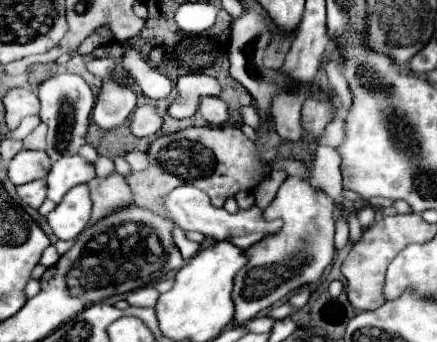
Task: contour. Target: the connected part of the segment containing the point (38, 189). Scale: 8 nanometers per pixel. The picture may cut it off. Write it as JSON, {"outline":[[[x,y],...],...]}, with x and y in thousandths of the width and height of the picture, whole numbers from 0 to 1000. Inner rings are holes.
{"outline":[[[85,523],[85,529],[71,529],[71,535],[57,535],[57,541],[43,541],[39,547],[39,570],[53,594],[62,594],[66,605],[76,611],[89,611],[94,594],[98,594],[98,570],[108,564],[108,535],[98,535],[98,523]]]}

